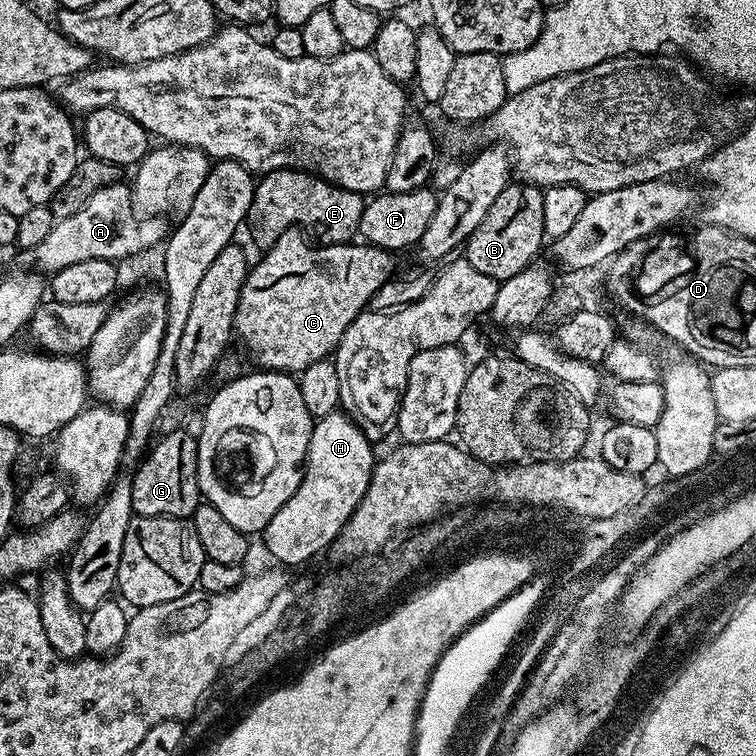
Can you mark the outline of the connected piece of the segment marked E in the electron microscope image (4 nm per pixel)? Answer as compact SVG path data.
M279 168L276 172L259 177L254 190L254 202L248 211L246 232L248 228L260 250L274 246L287 228L294 227L303 230L321 245L347 244L359 233L365 203L361 193L339 188L320 176L294 168Z

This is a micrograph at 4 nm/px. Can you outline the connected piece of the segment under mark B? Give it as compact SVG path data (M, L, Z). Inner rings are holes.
M509 182L498 194L494 206L486 210L486 218L478 222L478 230L470 234L470 238L462 245L462 256L474 266L474 270L488 275L498 281L514 278L522 270L533 267L540 247L546 244L544 234L544 215L542 202L544 194L534 184L523 182Z

